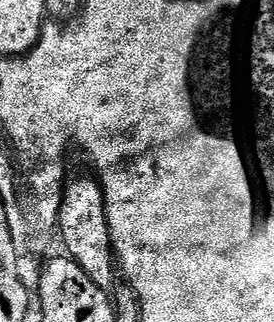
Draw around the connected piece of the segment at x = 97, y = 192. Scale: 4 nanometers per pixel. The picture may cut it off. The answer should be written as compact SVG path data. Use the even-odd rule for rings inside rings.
M80 176L63 187L62 204L58 211L58 232L62 234L65 253L77 261L96 285L111 291L116 284L116 253L111 242L106 199L101 183L95 177Z

